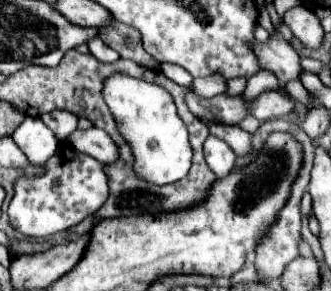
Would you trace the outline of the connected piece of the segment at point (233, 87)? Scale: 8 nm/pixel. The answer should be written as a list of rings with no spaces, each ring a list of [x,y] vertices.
[[[234,78],[227,81],[226,94],[230,96],[240,95],[246,87],[246,78]]]

